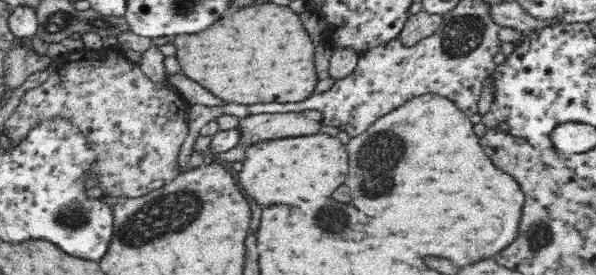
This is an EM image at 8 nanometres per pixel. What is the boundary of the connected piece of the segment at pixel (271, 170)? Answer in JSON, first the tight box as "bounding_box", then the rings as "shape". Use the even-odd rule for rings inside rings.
{"bounding_box":[235,135,348,205],"shape":[[[304,135],[304,137],[288,137],[288,139],[272,139],[262,141],[252,147],[246,147],[245,159],[240,172],[235,174],[239,185],[246,189],[250,197],[254,197],[260,205],[276,205],[276,203],[292,203],[306,195],[306,191],[314,191],[312,195],[330,197],[334,189],[346,181],[348,175],[348,152],[346,145],[340,143],[338,136]]]}

